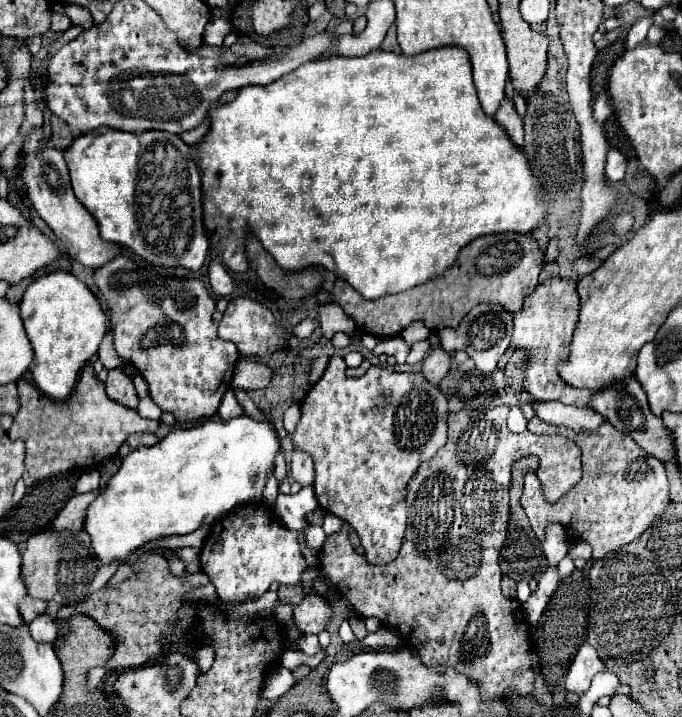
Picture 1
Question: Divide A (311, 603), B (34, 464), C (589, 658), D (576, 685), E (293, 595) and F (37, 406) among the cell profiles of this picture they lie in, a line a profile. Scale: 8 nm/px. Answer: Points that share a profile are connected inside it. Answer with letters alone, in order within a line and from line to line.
A
B F
C D
E

